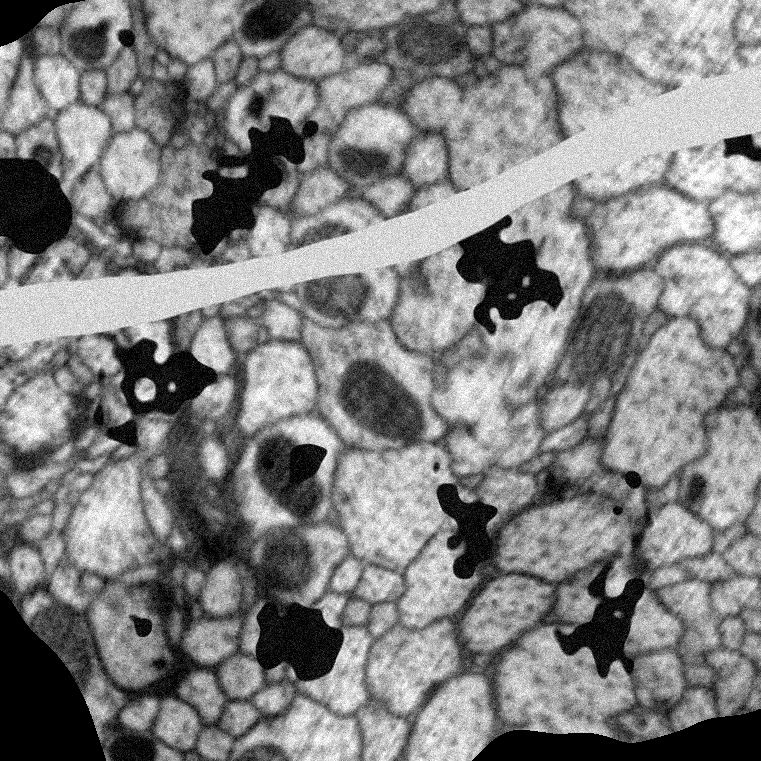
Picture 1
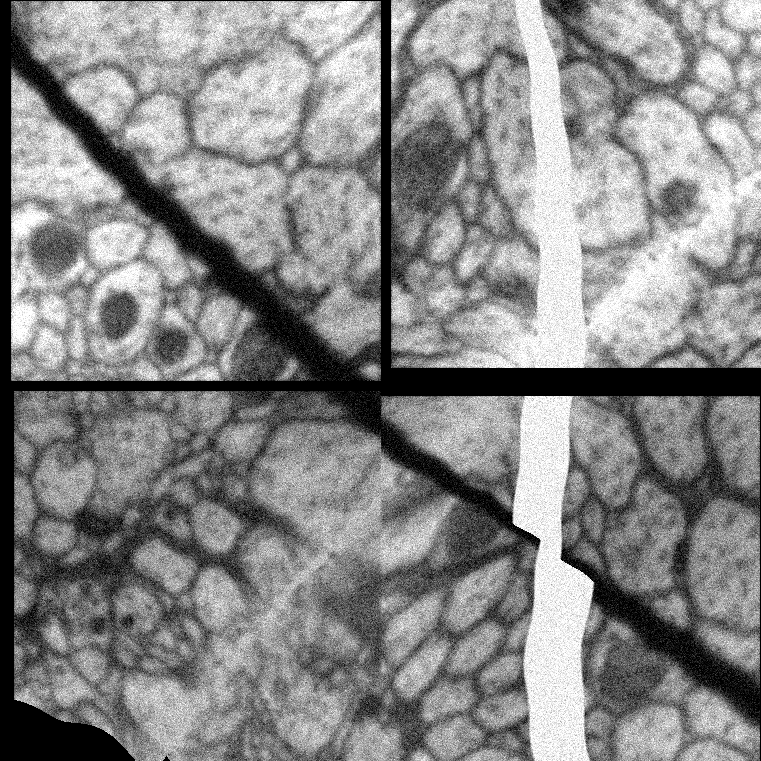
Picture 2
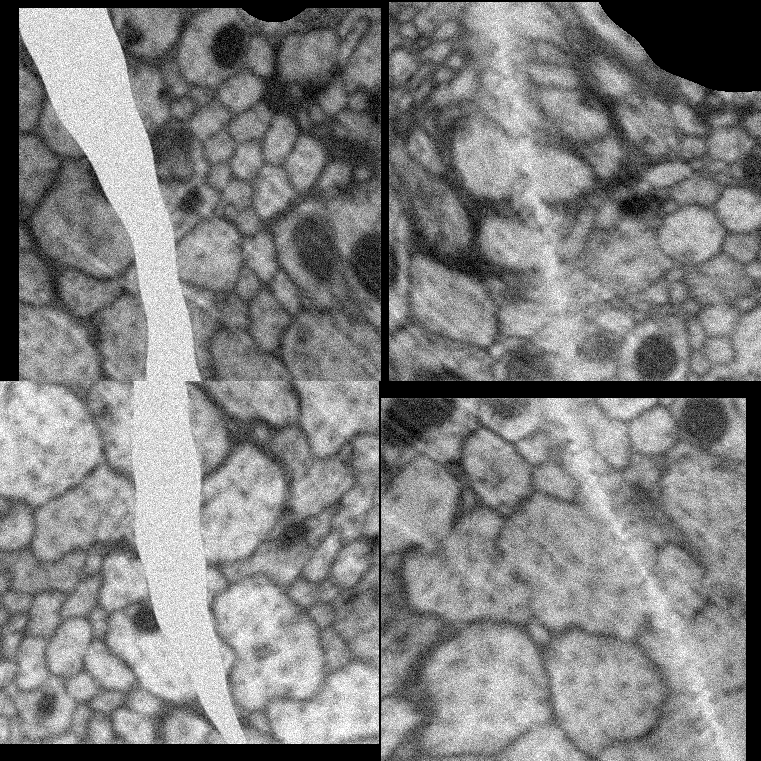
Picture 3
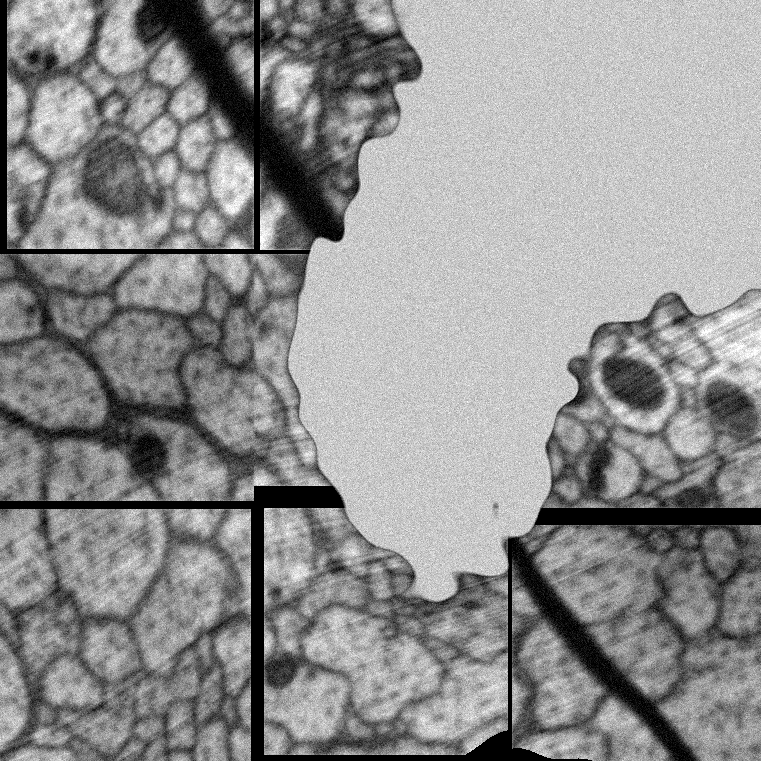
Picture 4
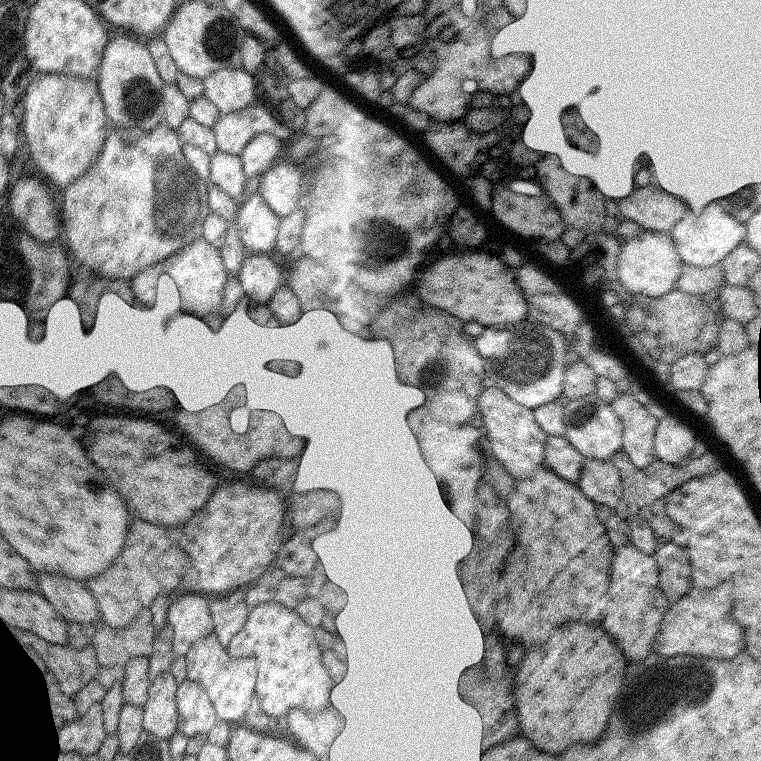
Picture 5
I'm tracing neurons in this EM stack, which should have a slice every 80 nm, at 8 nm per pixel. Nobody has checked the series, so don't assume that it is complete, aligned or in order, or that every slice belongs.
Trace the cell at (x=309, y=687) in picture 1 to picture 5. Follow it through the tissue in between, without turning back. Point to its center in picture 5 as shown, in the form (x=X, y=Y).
(x=193, y=279)

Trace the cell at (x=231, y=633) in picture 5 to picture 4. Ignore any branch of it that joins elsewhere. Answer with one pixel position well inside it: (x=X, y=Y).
(x=289, y=625)

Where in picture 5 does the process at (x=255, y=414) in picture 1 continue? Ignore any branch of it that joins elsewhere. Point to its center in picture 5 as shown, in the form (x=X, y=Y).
(x=470, y=286)

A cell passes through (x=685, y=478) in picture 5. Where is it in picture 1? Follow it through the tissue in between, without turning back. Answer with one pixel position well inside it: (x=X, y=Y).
(x=430, y=45)

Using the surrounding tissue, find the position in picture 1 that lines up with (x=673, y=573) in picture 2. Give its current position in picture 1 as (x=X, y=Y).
(x=417, y=699)

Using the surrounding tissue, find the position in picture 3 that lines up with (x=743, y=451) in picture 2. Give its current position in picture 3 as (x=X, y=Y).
(x=57, y=413)

